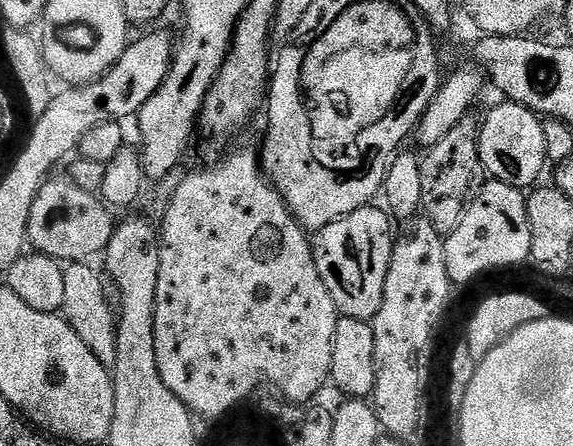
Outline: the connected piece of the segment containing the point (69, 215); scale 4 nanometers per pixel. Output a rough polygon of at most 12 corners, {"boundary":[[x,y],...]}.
{"boundary":[[71,178],[45,180],[29,246],[61,263],[103,254],[113,212]]}

